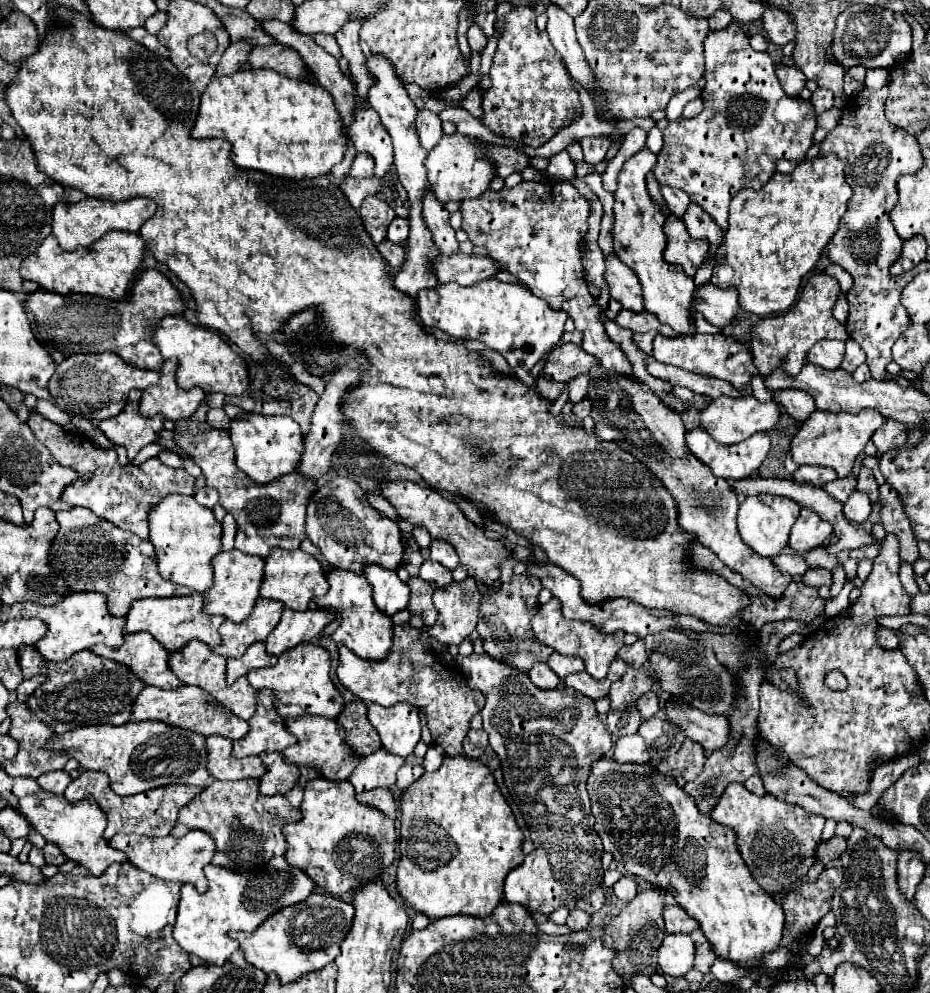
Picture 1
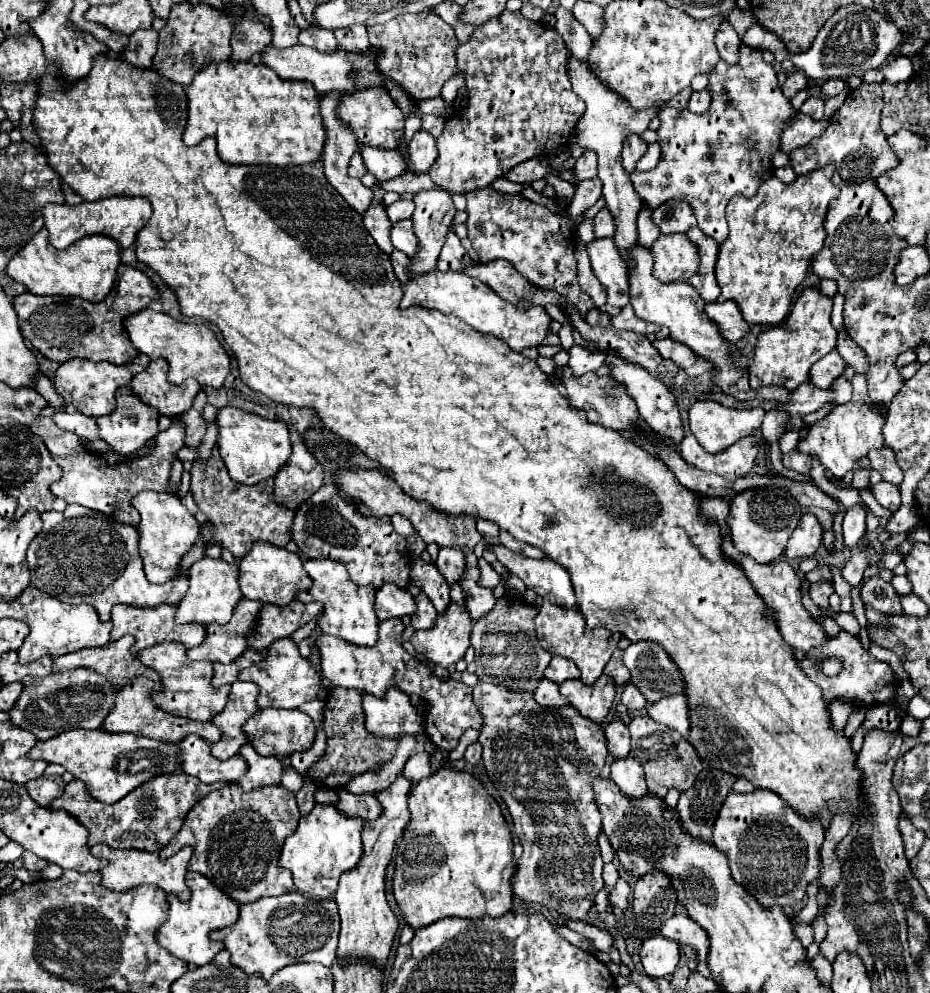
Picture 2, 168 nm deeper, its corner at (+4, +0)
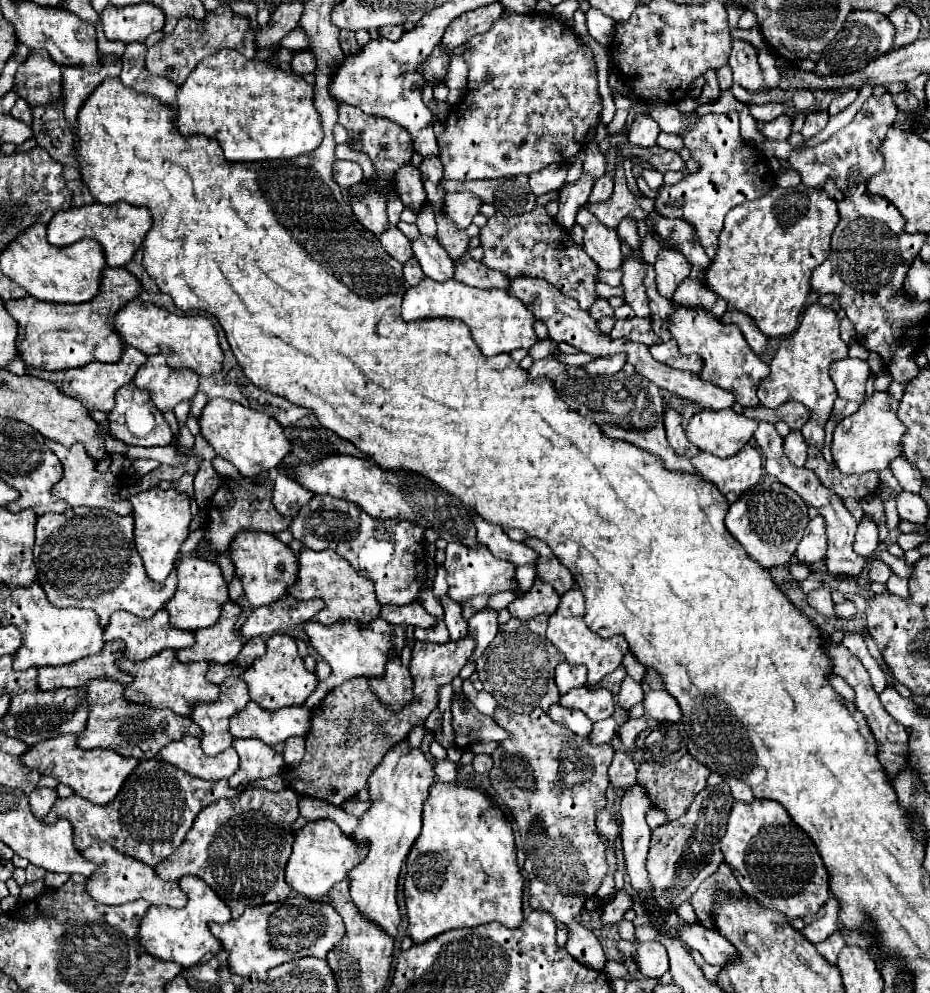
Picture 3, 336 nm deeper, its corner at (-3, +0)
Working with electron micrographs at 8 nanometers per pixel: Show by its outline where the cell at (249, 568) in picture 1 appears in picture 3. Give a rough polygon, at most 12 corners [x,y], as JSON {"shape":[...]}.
{"shape":[[177,561],[171,625],[215,625],[229,587],[215,561]]}

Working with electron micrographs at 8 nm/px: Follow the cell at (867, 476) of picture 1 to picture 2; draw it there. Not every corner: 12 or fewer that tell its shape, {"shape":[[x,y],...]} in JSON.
{"shape":[[882,481],[870,491],[884,509],[898,511],[900,491]]}

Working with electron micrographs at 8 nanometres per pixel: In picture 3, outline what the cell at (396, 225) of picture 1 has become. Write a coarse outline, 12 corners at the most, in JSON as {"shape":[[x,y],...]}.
{"shape":[[435,237],[411,241],[413,257],[435,281],[453,277],[453,261]]}

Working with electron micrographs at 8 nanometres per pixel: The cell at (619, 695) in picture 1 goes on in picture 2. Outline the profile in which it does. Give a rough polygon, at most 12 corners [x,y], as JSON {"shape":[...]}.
{"shape":[[622,721],[606,725],[606,745],[612,761],[630,753],[628,727]]}

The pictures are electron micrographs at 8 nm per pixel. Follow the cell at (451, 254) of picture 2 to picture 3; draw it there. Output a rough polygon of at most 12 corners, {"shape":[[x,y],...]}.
{"shape":[[469,253],[455,261],[455,279],[483,289],[505,289],[505,273]]}

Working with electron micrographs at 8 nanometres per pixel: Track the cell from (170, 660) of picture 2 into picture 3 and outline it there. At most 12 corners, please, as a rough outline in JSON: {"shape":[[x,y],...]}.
{"shape":[[173,649],[145,661],[121,659],[135,675],[125,697],[191,717],[221,689],[209,663],[181,663]]}

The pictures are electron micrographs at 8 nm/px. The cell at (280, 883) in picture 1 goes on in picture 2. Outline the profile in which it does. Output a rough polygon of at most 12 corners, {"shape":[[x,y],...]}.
{"shape":[[186,873],[192,897],[168,897],[158,943],[206,965],[224,949],[208,933],[230,927],[238,905],[200,873]]}

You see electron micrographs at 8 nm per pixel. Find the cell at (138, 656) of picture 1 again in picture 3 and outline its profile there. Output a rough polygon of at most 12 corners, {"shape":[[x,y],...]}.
{"shape":[[105,643],[101,653],[73,665],[41,667],[41,689],[81,687],[91,679],[131,683],[117,669],[123,651]]}

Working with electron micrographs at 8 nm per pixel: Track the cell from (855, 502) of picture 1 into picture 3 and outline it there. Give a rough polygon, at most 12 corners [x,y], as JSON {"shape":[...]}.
{"shape":[[863,517],[853,549],[861,557],[875,551],[877,525]]}

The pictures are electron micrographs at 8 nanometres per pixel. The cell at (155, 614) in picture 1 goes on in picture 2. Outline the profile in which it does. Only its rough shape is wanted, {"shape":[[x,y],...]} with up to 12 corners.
{"shape":[[176,605],[112,609],[110,639],[132,635],[132,653],[162,641],[196,647],[202,625],[174,623]]}

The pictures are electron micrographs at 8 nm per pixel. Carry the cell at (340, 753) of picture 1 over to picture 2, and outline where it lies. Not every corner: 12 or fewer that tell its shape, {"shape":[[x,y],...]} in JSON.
{"shape":[[258,709],[244,725],[248,743],[288,757],[314,743],[300,709]]}

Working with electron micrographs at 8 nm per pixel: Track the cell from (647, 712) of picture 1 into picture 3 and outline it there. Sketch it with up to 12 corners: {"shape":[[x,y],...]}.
{"shape":[[625,677],[619,691],[619,705],[631,709],[643,701],[641,683]]}

